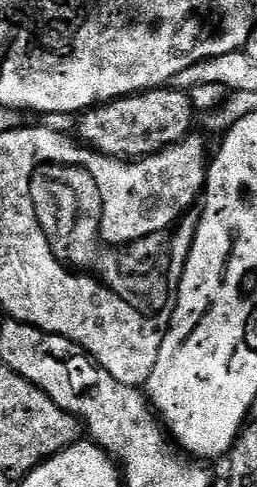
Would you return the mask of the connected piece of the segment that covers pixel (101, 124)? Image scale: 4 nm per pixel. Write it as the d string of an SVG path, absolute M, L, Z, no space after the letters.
M160 87L148 89L145 93L137 93L130 97L121 97L118 101L100 103L94 109L88 109L78 118L79 133L77 137L88 149L96 153L104 153L106 157L120 159L138 159L159 153L165 147L177 143L192 132L191 129L191 101L186 92L174 87Z

